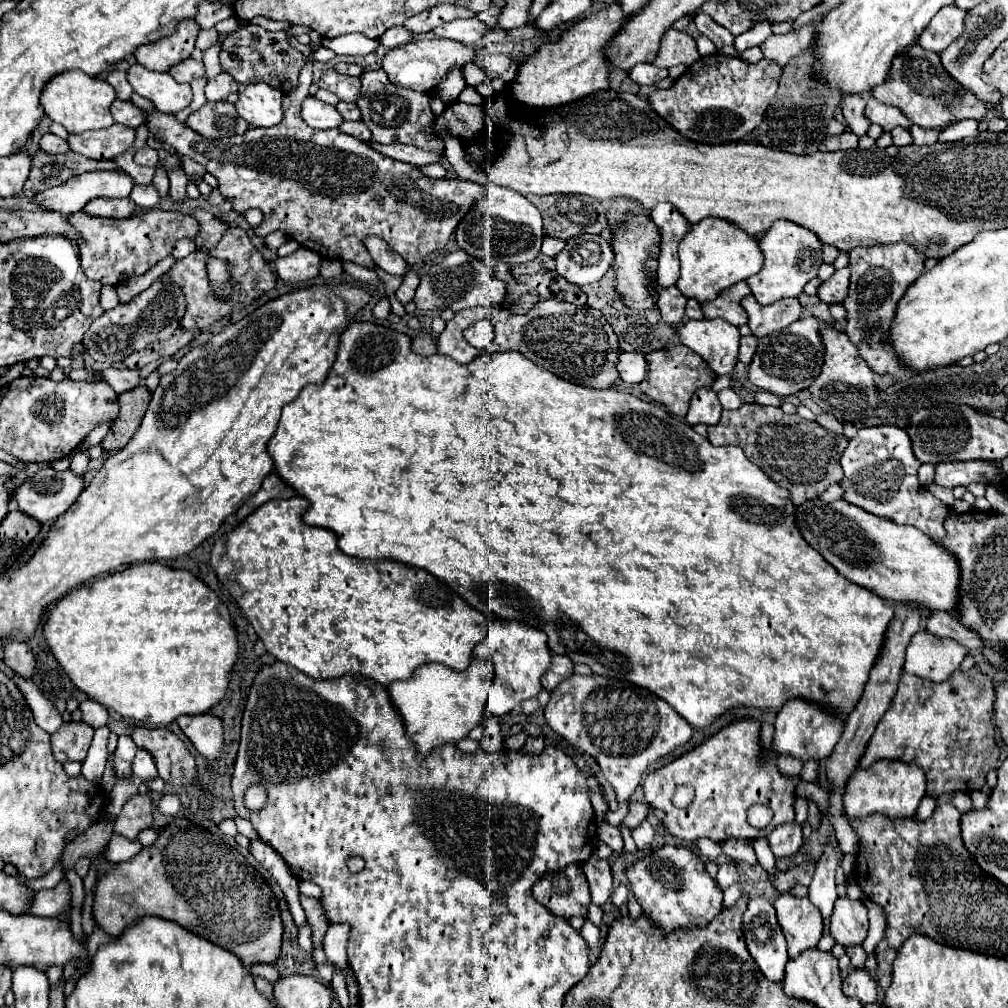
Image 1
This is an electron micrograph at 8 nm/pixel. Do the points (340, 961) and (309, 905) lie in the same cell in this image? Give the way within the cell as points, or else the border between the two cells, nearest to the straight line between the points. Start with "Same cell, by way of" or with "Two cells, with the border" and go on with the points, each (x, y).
Two cells, with the border (327, 962), (327, 957), (323, 950), (323, 936), (325, 935), (325, 932), (328, 930), (329, 923)

